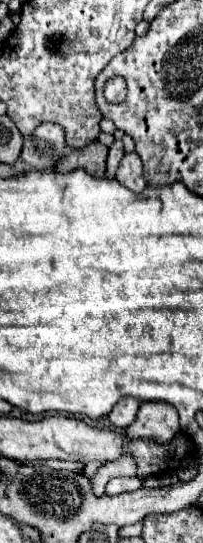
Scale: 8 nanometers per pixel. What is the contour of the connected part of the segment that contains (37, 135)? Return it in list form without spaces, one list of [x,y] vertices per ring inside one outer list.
[[[40,124],[28,138],[24,138],[22,160],[36,170],[54,168],[54,164],[68,152],[66,134],[60,124]]]

